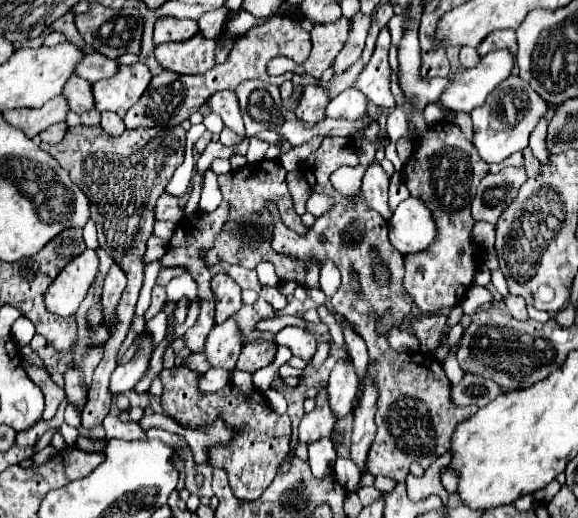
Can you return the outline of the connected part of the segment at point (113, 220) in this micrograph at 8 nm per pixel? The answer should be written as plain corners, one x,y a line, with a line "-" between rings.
75,126
69,128
59,144
41,144
59,166
69,172
73,184
77,184
91,202
91,218
97,224
99,246
111,254
111,258
125,270
129,282
121,294
115,318
115,330
103,348
103,358
93,374
93,384
83,408
83,426
99,426
109,414
111,394
109,376
117,366
117,352
131,328
135,316
135,304
143,286
143,254
149,234
155,224
155,202
163,194
175,168
183,164
186,131
181,126
173,128
135,128
125,130
121,136
105,134
101,126

